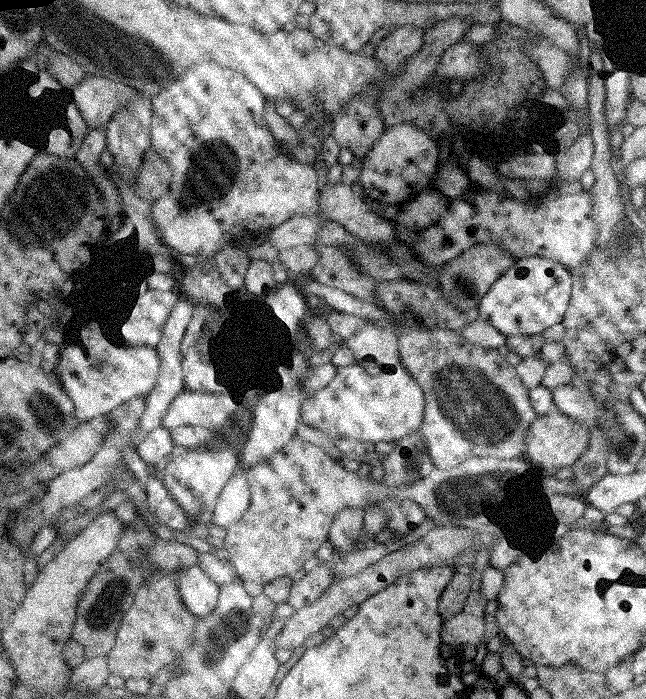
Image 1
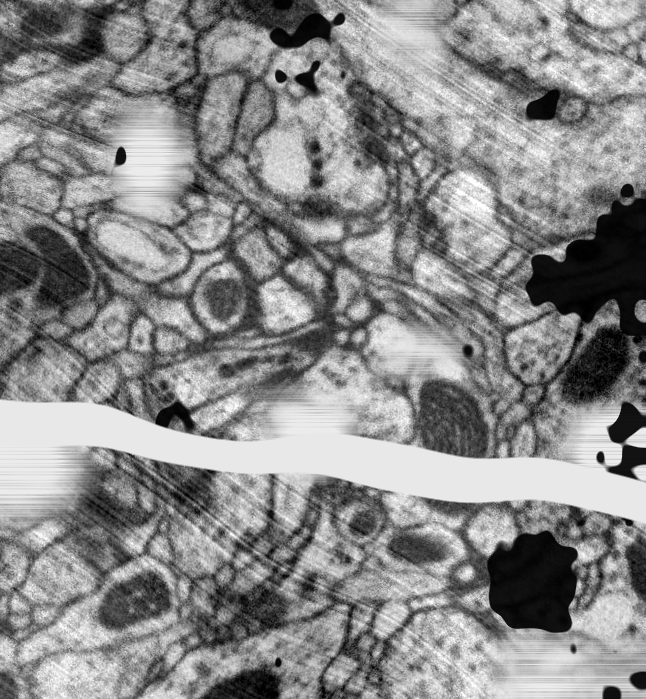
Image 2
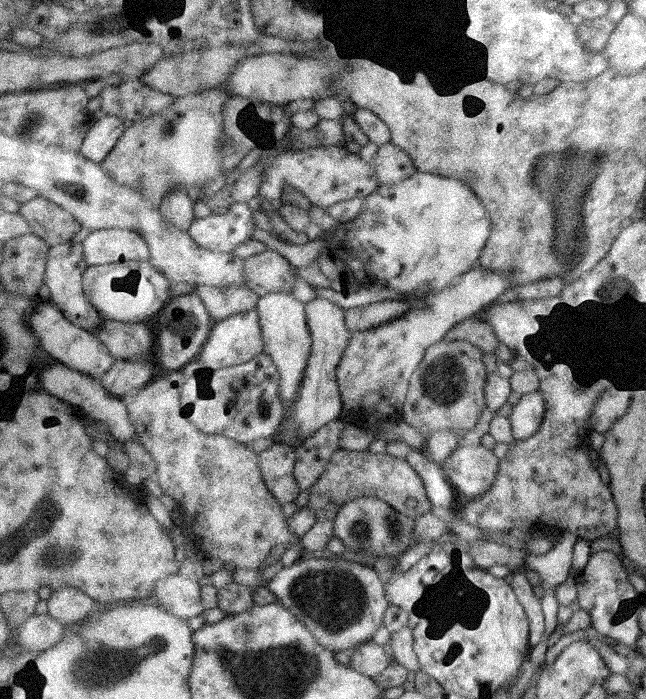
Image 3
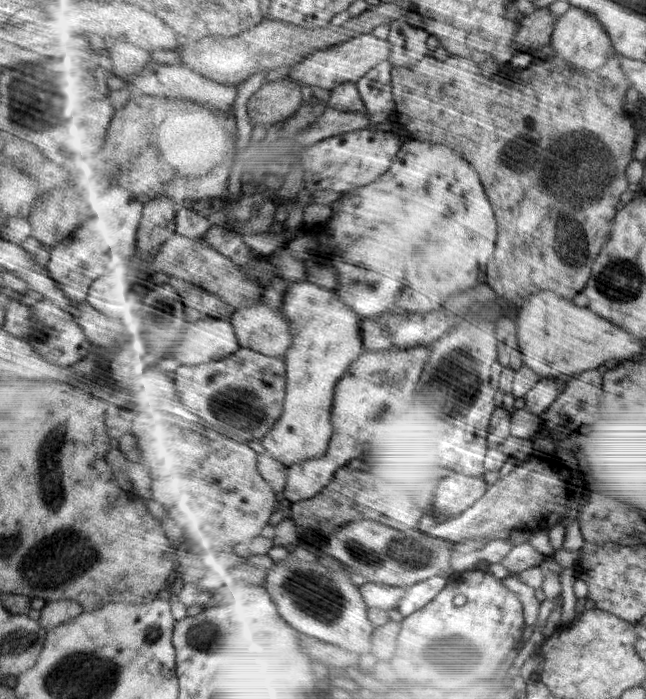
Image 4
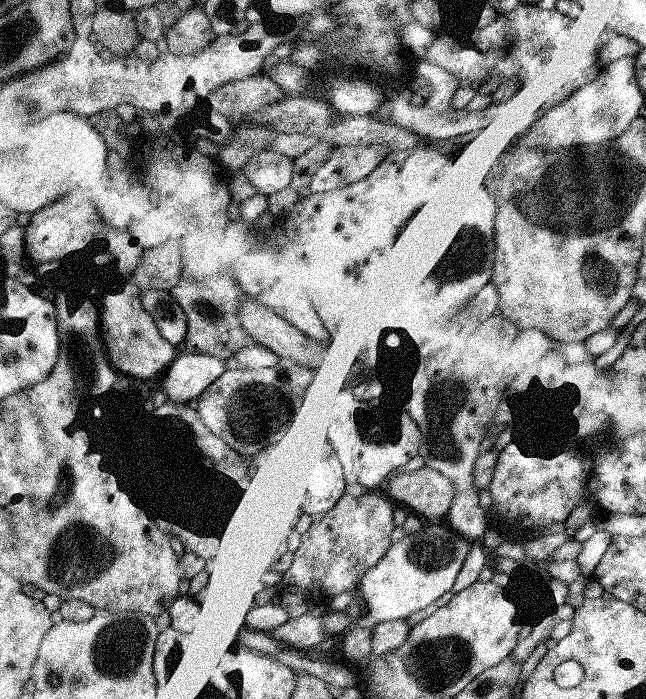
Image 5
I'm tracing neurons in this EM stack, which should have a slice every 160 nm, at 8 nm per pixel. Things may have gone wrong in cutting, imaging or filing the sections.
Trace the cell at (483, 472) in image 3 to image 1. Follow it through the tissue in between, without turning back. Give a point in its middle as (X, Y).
(556, 441)

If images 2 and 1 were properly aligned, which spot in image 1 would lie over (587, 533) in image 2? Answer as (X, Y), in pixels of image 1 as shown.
(629, 393)

